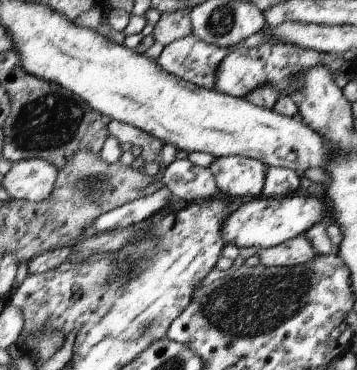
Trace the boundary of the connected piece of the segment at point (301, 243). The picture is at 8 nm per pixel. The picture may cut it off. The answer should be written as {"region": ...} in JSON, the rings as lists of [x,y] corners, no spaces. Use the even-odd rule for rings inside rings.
{"region":[[[303,234],[283,242],[279,246],[257,250],[259,266],[267,266],[267,268],[295,268],[295,266],[301,266],[301,264],[307,264],[309,260],[313,260],[315,254],[317,252],[313,250],[311,242]]]}

